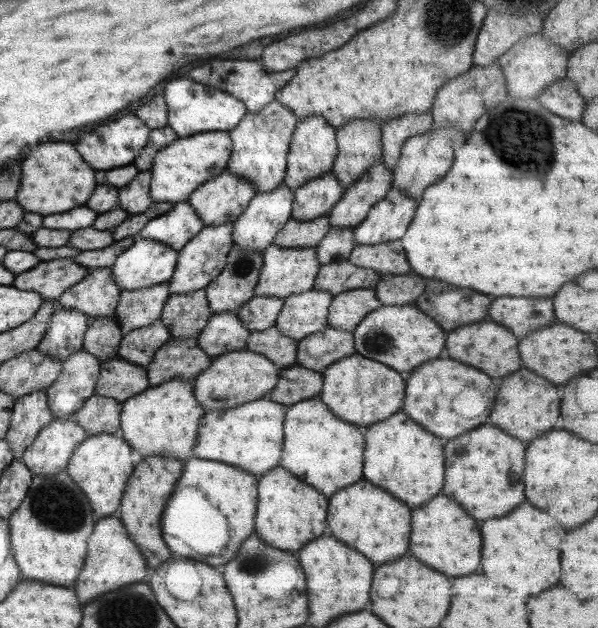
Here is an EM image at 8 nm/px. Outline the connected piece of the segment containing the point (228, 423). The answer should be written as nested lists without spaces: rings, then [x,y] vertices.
[[[266,397],[225,410],[205,411],[199,420],[195,445],[189,451],[187,460],[197,458],[226,463],[259,477],[279,463],[285,412],[285,406]]]

